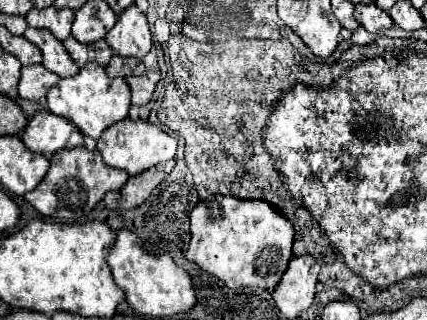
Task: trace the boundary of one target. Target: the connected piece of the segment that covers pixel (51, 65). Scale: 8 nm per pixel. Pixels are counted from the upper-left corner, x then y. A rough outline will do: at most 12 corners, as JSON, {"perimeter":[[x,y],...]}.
{"perimeter":[[28,27],[24,39],[42,51],[42,65],[58,77],[78,67],[48,29]]}

